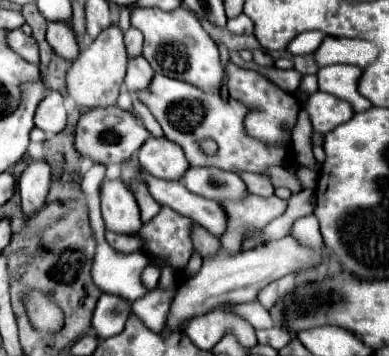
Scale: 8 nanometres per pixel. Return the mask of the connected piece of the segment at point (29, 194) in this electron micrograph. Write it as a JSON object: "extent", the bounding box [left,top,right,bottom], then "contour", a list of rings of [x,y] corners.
{"extent":[18,160,50,214],"contour":[[[30,160],[18,180],[22,210],[26,214],[34,214],[44,206],[48,188],[50,188],[50,166],[46,160]]]}

